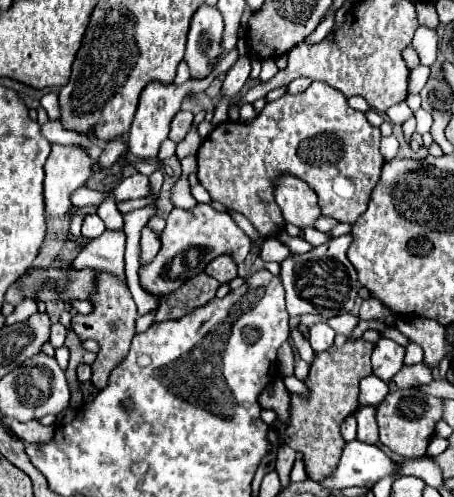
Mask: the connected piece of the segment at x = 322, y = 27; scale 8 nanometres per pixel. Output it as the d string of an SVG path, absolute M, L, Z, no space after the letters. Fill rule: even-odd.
M326 17L316 29L314 29L314 33L312 35L308 35L308 41L306 41L306 45L314 45L314 43L320 43L330 31L332 31L332 25L334 25L334 21L332 21L332 17Z

